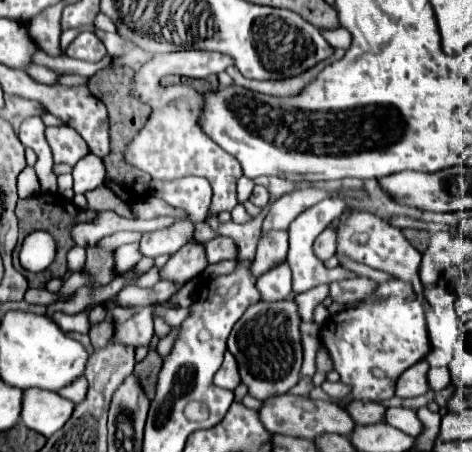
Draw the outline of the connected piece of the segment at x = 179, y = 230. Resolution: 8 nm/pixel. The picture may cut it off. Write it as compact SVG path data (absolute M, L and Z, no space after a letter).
M176 222L166 230L148 232L140 240L140 254L146 258L156 258L162 254L172 256L178 252L178 248L186 244L186 238L192 232L192 228L194 226L190 222Z

